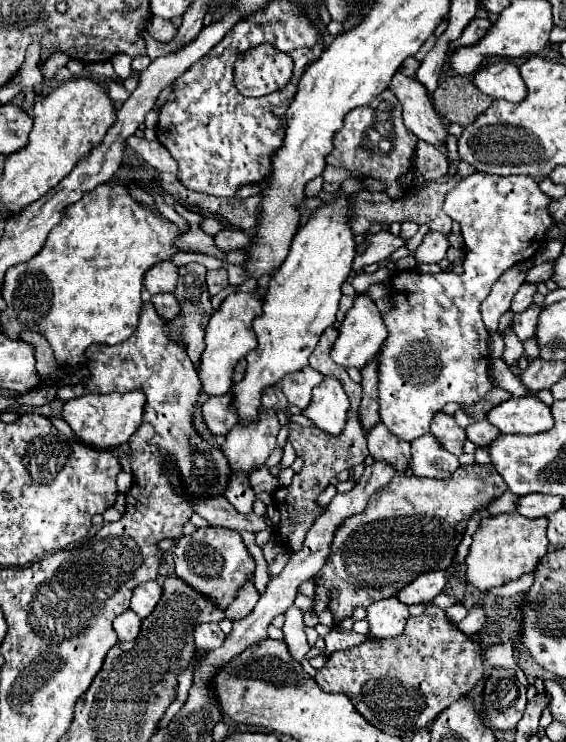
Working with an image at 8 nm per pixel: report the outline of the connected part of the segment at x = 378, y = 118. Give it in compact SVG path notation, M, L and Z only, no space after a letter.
M385 89L369 105L357 107L349 111L349 115L345 115L341 131L337 131L333 137L333 151L325 157L325 161L349 171L361 171L373 179L387 183L387 195L397 199L405 195L397 179L411 169L415 145L417 137L403 125L401 105L397 103L397 97L389 89Z

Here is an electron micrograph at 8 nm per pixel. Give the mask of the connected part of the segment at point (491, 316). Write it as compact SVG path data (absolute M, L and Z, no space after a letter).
M529 261L525 265L525 269L519 267L511 267L509 271L505 271L501 275L501 279L497 279L497 283L491 287L491 293L487 295L487 299L481 303L481 315L483 315L483 323L487 327L489 333L497 331L497 323L499 317L509 311L511 307L511 299L517 293L517 289L521 287L521 283L525 283L525 275L527 275L527 267L531 267L533 261Z

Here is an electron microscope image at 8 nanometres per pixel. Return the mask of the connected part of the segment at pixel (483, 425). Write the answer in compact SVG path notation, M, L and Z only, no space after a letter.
M477 421L477 423L471 423L467 429L467 439L471 441L471 443L475 443L475 445L479 445L479 447L487 447L493 439L497 439L497 435L501 435L501 433L497 433L497 429L489 423L489 421Z

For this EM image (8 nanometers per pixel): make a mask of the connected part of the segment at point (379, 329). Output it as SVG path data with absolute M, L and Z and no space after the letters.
M357 295L357 303L353 305L353 311L349 311L349 315L345 315L345 319L339 327L339 337L331 349L331 359L345 369L349 369L349 367L363 369L381 349L385 335L387 335L387 331L385 331L385 325L383 325L377 305L369 297Z

